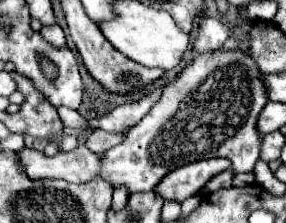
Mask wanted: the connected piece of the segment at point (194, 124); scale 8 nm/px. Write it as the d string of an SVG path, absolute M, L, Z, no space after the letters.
M223 48L203 52L163 90L155 106L129 130L121 144L103 154L93 154L87 146L79 146L53 158L23 148L19 150L21 164L29 178L61 178L81 184L101 176L113 190L123 186L129 196L149 192L169 170L205 158L227 158L233 162L235 172L251 172L261 152L263 134L257 130L257 118L269 102L267 96L263 74L247 52Z

